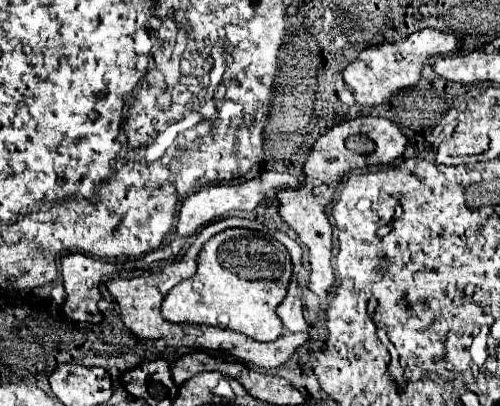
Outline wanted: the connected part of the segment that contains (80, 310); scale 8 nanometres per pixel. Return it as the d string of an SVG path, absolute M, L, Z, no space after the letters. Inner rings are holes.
M73 253L61 259L61 275L67 291L63 311L73 321L99 323L103 319L97 303L103 299L101 281L109 273L109 265L101 259Z

